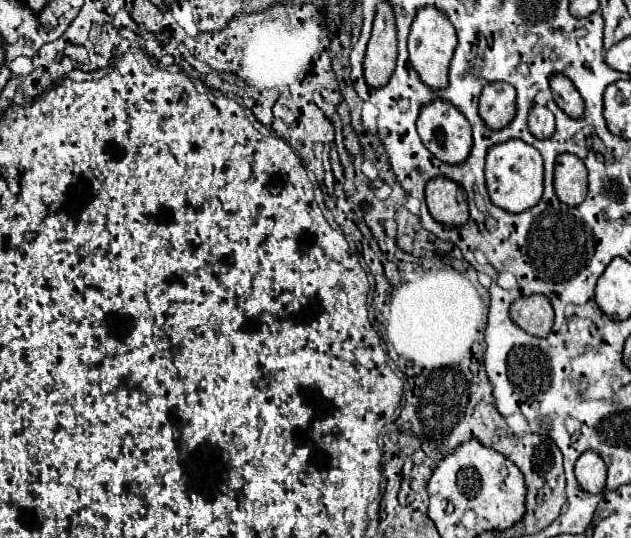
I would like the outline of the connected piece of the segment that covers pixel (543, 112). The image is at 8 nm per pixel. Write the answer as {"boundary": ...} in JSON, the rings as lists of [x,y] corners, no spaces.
{"boundary":[[[534,104],[528,116],[528,128],[534,138],[550,138],[554,134],[554,114],[546,106]]]}

